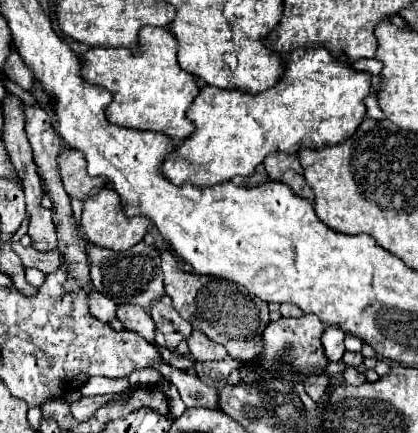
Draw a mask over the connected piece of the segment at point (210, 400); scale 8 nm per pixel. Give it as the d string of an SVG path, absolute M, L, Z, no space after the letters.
M159 364L155 366L161 374L165 374L165 378L169 378L169 382L173 382L179 388L179 394L185 402L187 408L193 406L203 406L203 408L213 408L213 410L221 410L219 404L219 392L217 388L213 390L211 386L203 384L195 374L187 374L181 372L177 368L173 368L171 364Z

